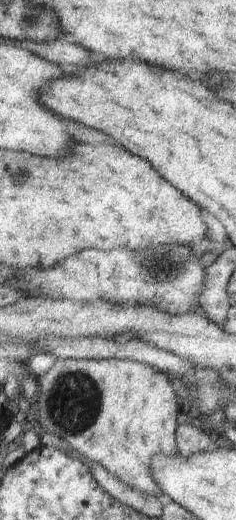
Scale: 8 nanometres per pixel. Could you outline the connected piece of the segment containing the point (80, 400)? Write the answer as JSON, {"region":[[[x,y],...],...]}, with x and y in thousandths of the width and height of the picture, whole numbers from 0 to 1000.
{"region":[[[288,688],[275,692],[246,690],[191,719],[153,729],[165,740],[157,744],[153,762],[136,771],[140,788],[186,831],[220,831],[254,844],[275,846],[352,883],[381,881],[386,885],[428,890],[470,912],[492,913],[492,917],[508,919],[508,925],[521,925],[534,933],[593,942],[597,946],[619,946],[678,960],[695,960],[703,967],[703,952],[648,917],[648,883],[669,873],[733,877],[737,871],[754,869],[750,825],[758,815],[746,806],[754,806],[754,798],[763,798],[763,767],[754,756],[746,756],[746,748],[737,748],[737,738],[695,715],[674,715],[661,708],[644,710],[644,704],[568,692],[513,692],[500,688],[347,688],[326,692]]]}

